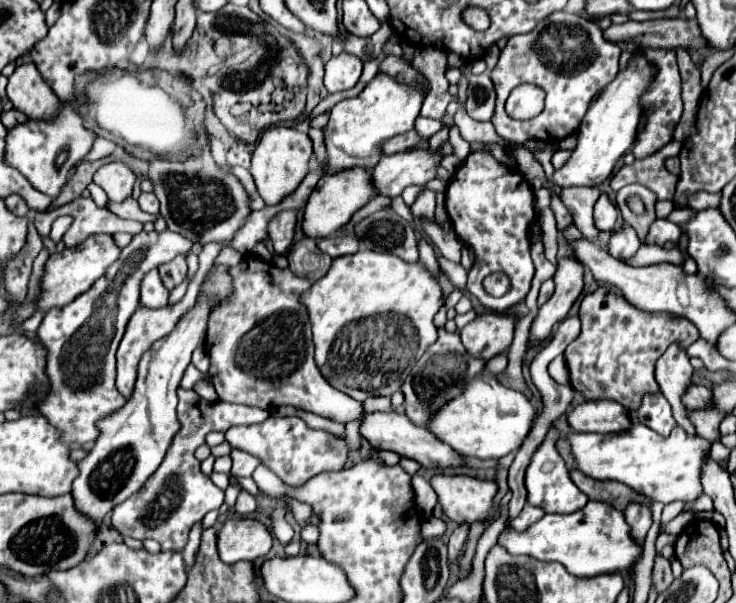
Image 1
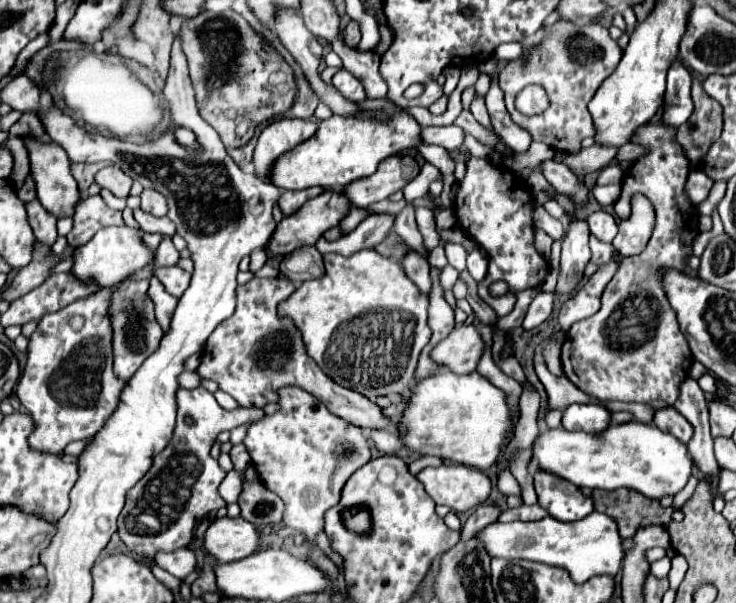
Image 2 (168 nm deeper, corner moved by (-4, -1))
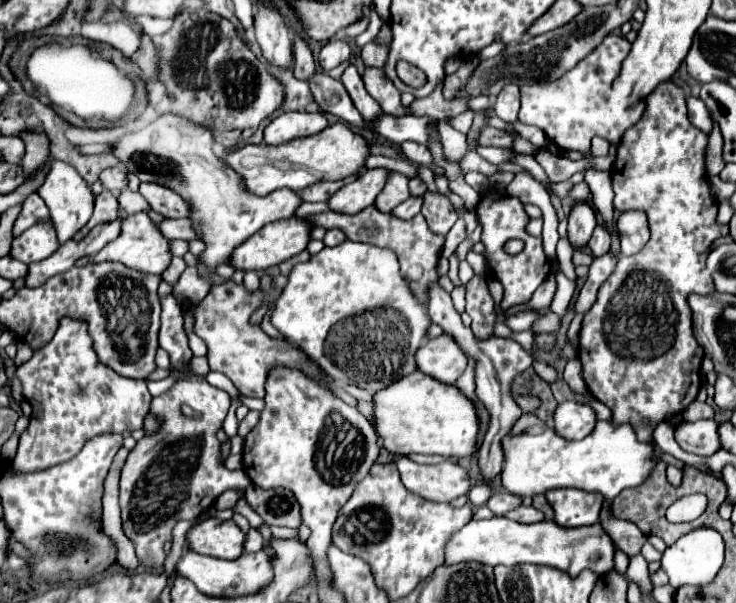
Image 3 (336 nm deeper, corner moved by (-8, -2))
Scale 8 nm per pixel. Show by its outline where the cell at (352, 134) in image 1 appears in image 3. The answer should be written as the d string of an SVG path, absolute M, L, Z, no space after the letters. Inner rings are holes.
M338 121L334 125L328 125L318 135L306 139L294 139L278 147L246 145L240 151L228 153L224 161L242 175L246 187L254 195L268 195L282 187L288 187L292 191L302 191L320 181L340 181L350 175L362 175L366 171L368 155L370 155L370 143L360 133L354 133L346 123Z

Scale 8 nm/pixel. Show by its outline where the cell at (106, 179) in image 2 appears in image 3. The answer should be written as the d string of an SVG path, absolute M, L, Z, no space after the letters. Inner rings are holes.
M116 165L116 167L110 167L110 169L102 171L100 181L108 191L118 193L128 185L128 173L126 173L126 169L122 165Z

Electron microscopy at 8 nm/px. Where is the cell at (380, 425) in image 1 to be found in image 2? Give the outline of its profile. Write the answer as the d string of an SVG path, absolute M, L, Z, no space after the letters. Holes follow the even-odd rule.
M254 276L244 286L236 290L236 312L210 334L198 374L202 378L218 382L220 390L234 396L244 408L262 408L268 402L278 400L278 388L298 386L322 400L332 414L344 418L350 424L360 428L386 428L392 426L394 434L400 436L400 426L382 416L382 410L370 402L364 394L354 392L336 384L328 378L318 364L306 354L302 336L290 318L278 316L278 304L294 292L294 286L286 276L276 278L258 278Z

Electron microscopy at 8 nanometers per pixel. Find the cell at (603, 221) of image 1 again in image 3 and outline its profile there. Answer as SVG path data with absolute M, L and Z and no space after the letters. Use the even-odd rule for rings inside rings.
M596 225L594 235L592 235L590 243L588 243L588 245L590 245L590 249L592 249L592 253L594 253L596 257L604 255L604 253L610 249L610 243L612 243L612 239L610 239L610 233L606 231L606 227Z

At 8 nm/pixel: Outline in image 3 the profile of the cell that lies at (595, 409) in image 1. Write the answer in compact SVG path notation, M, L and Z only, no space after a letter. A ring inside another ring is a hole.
M566 401L558 405L554 413L554 429L564 439L576 441L590 435L596 427L596 413L592 407L576 401Z

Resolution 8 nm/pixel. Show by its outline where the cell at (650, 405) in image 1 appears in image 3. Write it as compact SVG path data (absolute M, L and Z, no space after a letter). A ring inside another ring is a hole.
M704 419L704 421L696 421L696 423L682 421L680 425L674 427L676 443L688 453L712 455L714 451L718 451L716 429L718 429L718 423L714 419Z

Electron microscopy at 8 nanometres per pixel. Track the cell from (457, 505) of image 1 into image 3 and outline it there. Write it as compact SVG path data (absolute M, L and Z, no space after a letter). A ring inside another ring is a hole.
M400 457L396 459L396 467L406 489L428 501L450 503L470 491L468 469L458 461L446 459L438 465L418 465L408 457Z

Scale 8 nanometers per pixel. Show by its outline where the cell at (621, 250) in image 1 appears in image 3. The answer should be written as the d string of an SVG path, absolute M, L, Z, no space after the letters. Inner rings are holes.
M624 211L616 223L616 229L620 233L622 255L638 253L650 239L650 229L642 211Z

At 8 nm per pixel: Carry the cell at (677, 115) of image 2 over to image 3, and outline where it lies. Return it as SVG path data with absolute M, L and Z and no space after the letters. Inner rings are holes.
M688 97L688 117L692 121L694 127L698 127L700 131L708 133L710 127L712 127L712 119L710 119L710 113L706 109L706 105L702 103L700 97Z

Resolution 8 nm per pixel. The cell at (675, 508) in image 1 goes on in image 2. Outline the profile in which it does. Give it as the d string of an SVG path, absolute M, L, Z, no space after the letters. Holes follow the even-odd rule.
M691 475L686 486L674 496L673 506L676 508L681 508L684 505L684 502L686 502L686 500L692 496L697 484L698 480L693 475Z

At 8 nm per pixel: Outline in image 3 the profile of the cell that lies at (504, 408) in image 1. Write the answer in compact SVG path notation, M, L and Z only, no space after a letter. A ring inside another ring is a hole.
M414 371L414 375L406 375L394 385L378 391L374 395L376 407L376 433L382 437L382 445L396 455L442 455L452 459L472 459L478 457L480 443L480 419L474 407L474 401L466 397L456 385L442 383L424 375L422 371Z

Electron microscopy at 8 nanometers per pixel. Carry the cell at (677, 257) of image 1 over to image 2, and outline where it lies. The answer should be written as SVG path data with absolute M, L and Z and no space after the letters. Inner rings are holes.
M594 236L590 238L590 250L592 250L592 264L606 264L616 254L616 248L612 244L602 244Z

